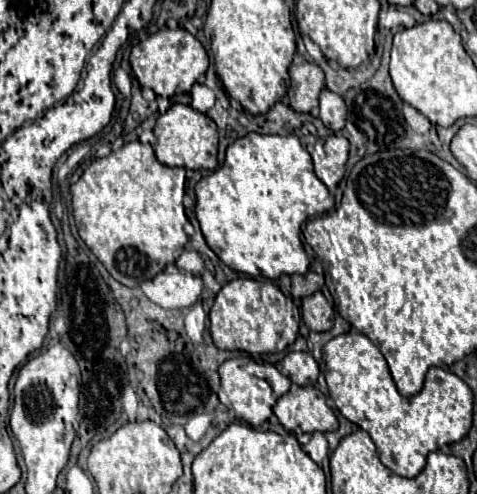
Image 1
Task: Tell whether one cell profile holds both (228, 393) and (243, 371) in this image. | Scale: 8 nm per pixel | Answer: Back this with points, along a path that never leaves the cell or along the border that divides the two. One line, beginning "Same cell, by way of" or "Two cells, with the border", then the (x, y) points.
Same cell, by way of (227, 390)

